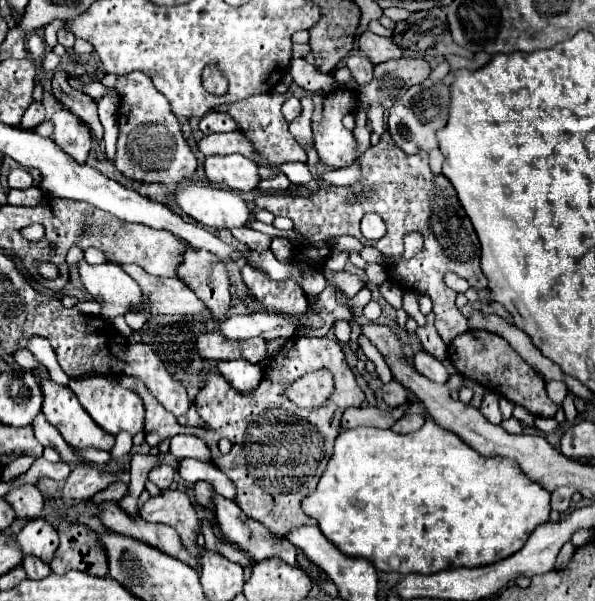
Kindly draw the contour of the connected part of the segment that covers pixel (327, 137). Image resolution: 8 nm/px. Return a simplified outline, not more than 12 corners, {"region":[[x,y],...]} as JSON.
{"region":[[352,90],[324,98],[322,120],[312,122],[322,164],[348,166],[356,140],[342,118],[358,108]]}

